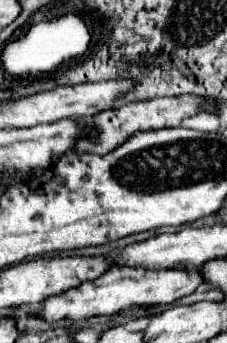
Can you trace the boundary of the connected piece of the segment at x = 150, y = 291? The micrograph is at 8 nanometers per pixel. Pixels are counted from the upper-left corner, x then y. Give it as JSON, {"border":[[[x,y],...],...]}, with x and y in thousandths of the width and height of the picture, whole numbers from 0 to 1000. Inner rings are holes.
{"border":[[[498,776],[480,793],[436,805],[410,822],[357,828],[348,840],[322,840],[269,863],[225,863],[198,880],[198,898],[181,921],[198,933],[374,933],[401,921],[471,921],[507,915],[551,898],[586,892],[736,892],[806,863],[833,863],[885,834],[903,816],[877,787],[797,787],[797,781],[718,781],[718,787],[665,787],[630,776]]]}

